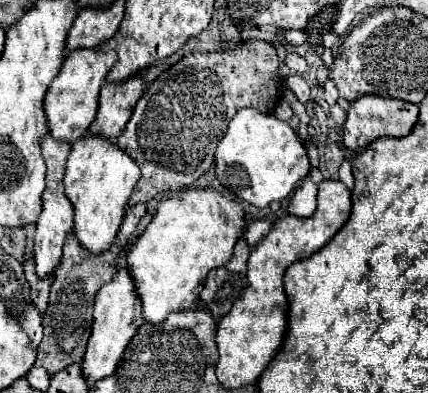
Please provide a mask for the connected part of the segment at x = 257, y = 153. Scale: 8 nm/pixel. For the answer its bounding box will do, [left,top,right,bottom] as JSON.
[216,109,310,207]

